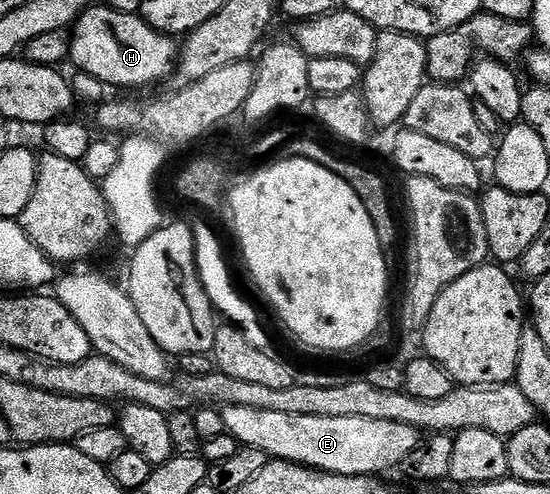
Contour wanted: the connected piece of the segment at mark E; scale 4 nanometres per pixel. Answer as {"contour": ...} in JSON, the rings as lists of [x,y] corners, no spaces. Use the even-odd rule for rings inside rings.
{"contour":[[[223,406],[224,427],[241,446],[258,447],[266,451],[269,459],[289,461],[295,465],[306,465],[309,469],[321,469],[334,475],[384,475],[387,469],[403,466],[404,460],[418,447],[422,440],[421,430],[406,423],[390,423],[386,419],[362,419],[347,417],[334,419],[330,415],[286,415],[286,411],[262,411],[262,407]]]}

